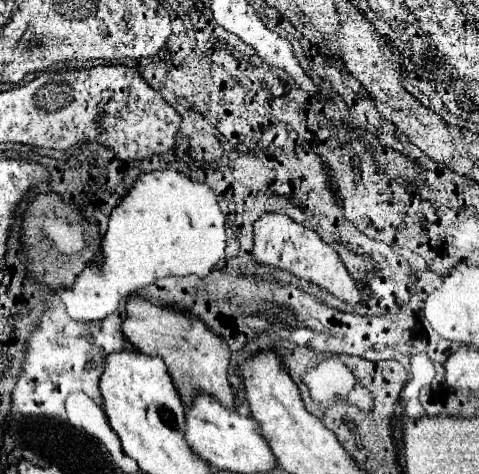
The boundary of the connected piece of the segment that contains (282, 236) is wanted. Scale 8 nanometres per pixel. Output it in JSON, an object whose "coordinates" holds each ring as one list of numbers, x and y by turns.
{"coordinates":[[264,212,254,222,254,250,252,258,256,264,268,264,272,268,288,270,290,274,304,278,306,282,312,282,326,292,334,294,346,304,358,304,374,298,374,292,368,288,368,284,360,284,350,276,346,266,340,262,340,256,334,248,330,248,314,230,296,224,292,218,284,214]]}

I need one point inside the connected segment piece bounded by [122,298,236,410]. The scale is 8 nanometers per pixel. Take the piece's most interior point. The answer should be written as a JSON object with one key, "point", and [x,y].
{"point":[197,360]}

